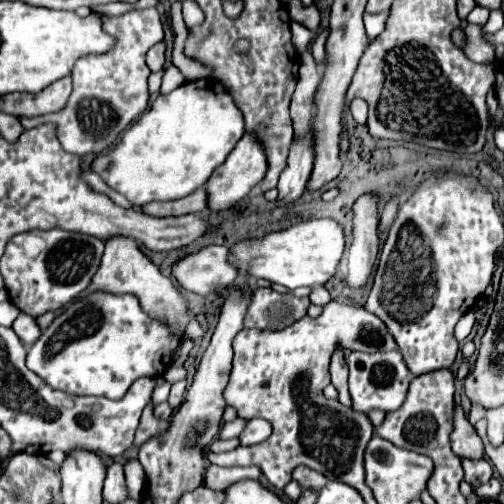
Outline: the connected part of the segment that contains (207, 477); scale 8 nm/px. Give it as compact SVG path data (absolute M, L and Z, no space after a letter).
M210 464L206 467L206 473L204 473L204 485L210 487L210 489L224 491L226 485L232 485L234 481L258 479L260 475L261 470L256 466L241 469L241 467L224 468Z

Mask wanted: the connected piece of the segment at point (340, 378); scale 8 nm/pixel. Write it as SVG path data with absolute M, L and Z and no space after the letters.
M336 349L332 355L330 363L330 375L332 375L332 385L338 389L338 401L342 405L352 405L350 393L348 393L348 369L346 369L346 357L342 349Z

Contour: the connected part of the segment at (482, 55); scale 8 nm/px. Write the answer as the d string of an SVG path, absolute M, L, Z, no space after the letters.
M466 25L464 35L466 35L466 45L462 47L462 51L466 53L468 59L472 59L474 63L490 63L490 61L494 61L494 45L484 39L482 27Z

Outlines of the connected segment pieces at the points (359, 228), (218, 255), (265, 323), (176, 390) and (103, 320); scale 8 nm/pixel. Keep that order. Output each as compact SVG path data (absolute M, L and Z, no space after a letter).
M366 193L358 197L352 207L354 213L354 229L352 229L352 245L348 247L348 275L346 281L350 287L358 289L366 285L372 267L376 263L380 239L378 239L378 205L380 197L374 193Z
M208 245L190 253L172 265L174 279L188 291L202 297L222 293L236 277L232 265L226 265L226 247Z
M258 289L246 311L244 325L252 329L284 329L306 315L308 297L294 297L292 293L276 293L274 289Z
M178 381L172 385L172 391L170 391L170 397L168 397L168 403L172 409L178 409L180 403L184 401L184 393L186 393L186 387L188 383L186 381Z
M90 293L70 303L40 335L28 349L26 367L56 391L122 399L138 377L162 377L176 345L178 339L170 339L170 329L148 317L136 297Z

